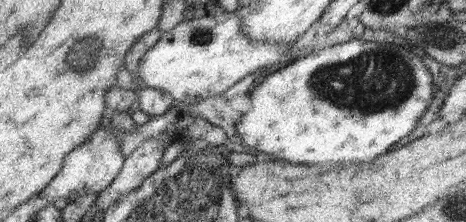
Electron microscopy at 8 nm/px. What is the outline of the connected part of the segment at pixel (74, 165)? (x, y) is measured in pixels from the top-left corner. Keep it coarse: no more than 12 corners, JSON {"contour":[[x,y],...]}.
{"contour":[[100,124],[39,194],[53,203],[102,192],[126,158]]}

